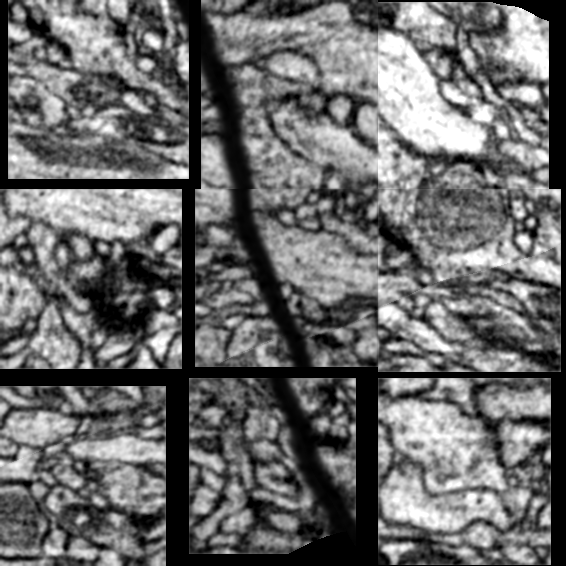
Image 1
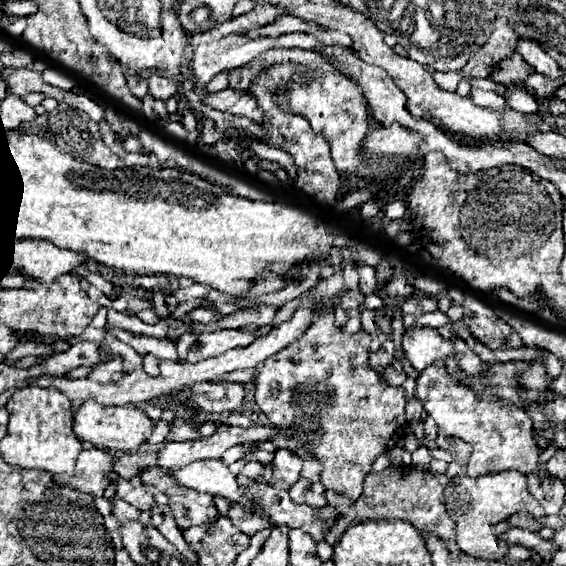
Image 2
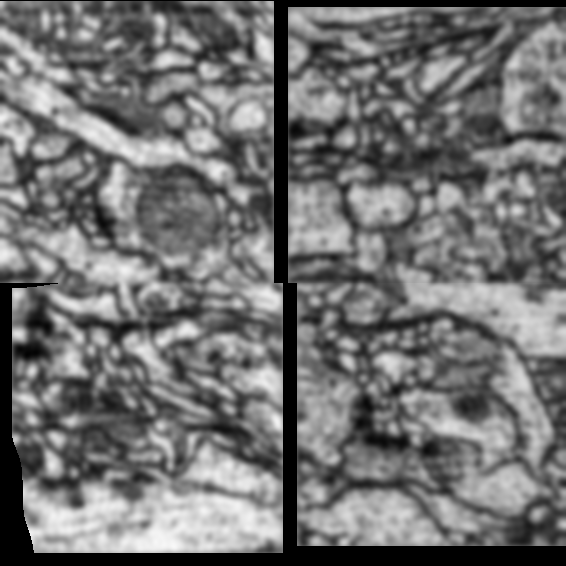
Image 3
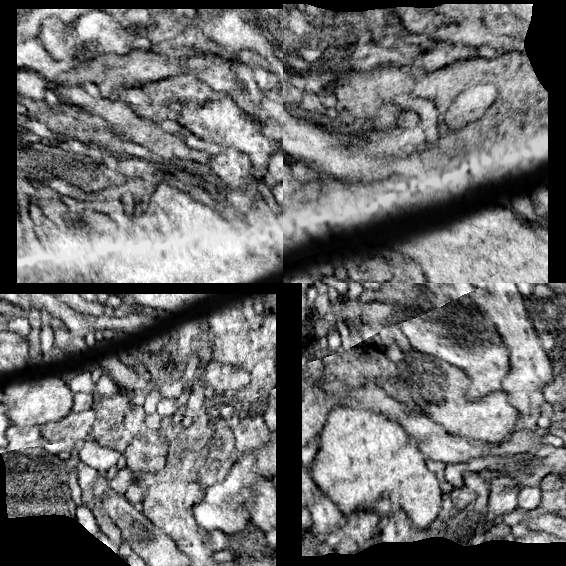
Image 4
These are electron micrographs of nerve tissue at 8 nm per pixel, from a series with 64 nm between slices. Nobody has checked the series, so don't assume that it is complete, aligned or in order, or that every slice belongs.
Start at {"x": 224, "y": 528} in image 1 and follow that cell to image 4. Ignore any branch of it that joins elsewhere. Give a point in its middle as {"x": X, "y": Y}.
{"x": 227, "y": 508}

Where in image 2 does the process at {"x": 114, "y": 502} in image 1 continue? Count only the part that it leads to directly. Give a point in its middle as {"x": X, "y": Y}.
{"x": 191, "y": 508}

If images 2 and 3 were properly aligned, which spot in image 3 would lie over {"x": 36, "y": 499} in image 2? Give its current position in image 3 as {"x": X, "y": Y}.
{"x": 311, "y": 282}

